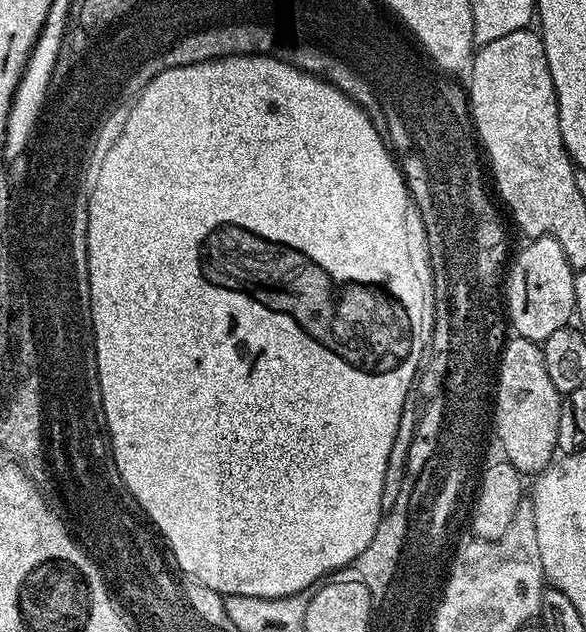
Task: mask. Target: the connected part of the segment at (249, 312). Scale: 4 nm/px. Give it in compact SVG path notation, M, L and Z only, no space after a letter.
M268 53L236 54L233 57L209 58L205 62L189 63L186 66L167 68L167 72L159 72L157 82L149 86L149 94L141 98L135 120L125 129L125 138L121 138L121 142L113 146L113 154L105 158L105 170L101 170L101 182L97 182L93 222L87 224L87 260L93 262L93 274L89 278L90 306L93 312L93 344L97 355L99 392L102 393L103 412L106 413L106 426L119 476L156 532L169 534L169 542L175 543L177 558L181 557L183 560L188 577L222 596L238 594L260 598L290 598L293 594L305 594L329 576L324 574L343 569L348 562L355 561L360 554L362 557L368 551L382 518L383 480L387 476L392 448L399 441L398 426L404 400L407 399L408 390L416 376L420 356L423 355L429 338L433 336L432 313L427 308L425 246L419 240L417 214L411 212L409 198L405 198L409 192L405 177L390 147L383 144L382 134L373 129L368 115L352 98L324 78L294 66L292 61L280 62L273 57Z

